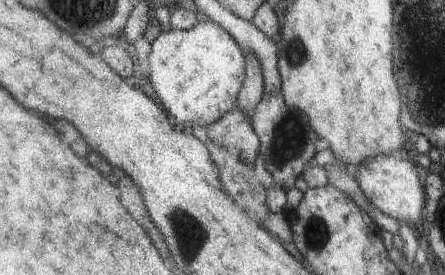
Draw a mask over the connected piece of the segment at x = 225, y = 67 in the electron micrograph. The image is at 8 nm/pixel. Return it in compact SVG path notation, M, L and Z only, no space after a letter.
M210 19L198 23L192 30L172 28L164 31L155 40L149 59L154 68L154 88L160 94L168 112L176 116L178 124L192 129L198 126L209 127L237 107L238 97L244 86L244 56L240 49L229 31Z

